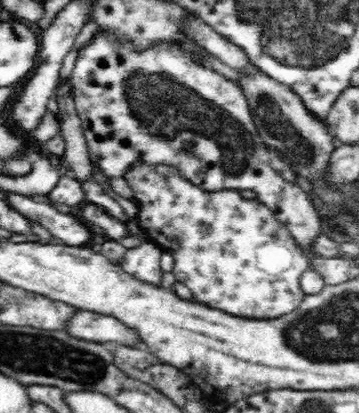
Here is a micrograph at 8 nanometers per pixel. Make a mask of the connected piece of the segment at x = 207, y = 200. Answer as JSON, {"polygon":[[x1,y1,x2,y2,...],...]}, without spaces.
{"polygon":[[137,163,127,175,123,176,129,180,133,189,135,189,134,201,138,203,139,212,136,219,139,222,143,232,148,236,147,240,157,244,163,249,167,249,173,257,175,257,175,266,173,266,173,275,177,282,181,282,193,293,193,298,206,304,207,306,222,310,227,314,241,317,242,319,272,319,288,312,299,306,301,300,306,295,299,286,299,279,301,274,309,268,309,261,305,256,303,248,297,244,297,241,292,237,288,228,277,220,272,212,257,199,246,199,245,196,240,195,239,191,221,190,215,192,205,191,204,188,197,187,192,182,185,180,174,168,170,166,151,166,150,164]]}

